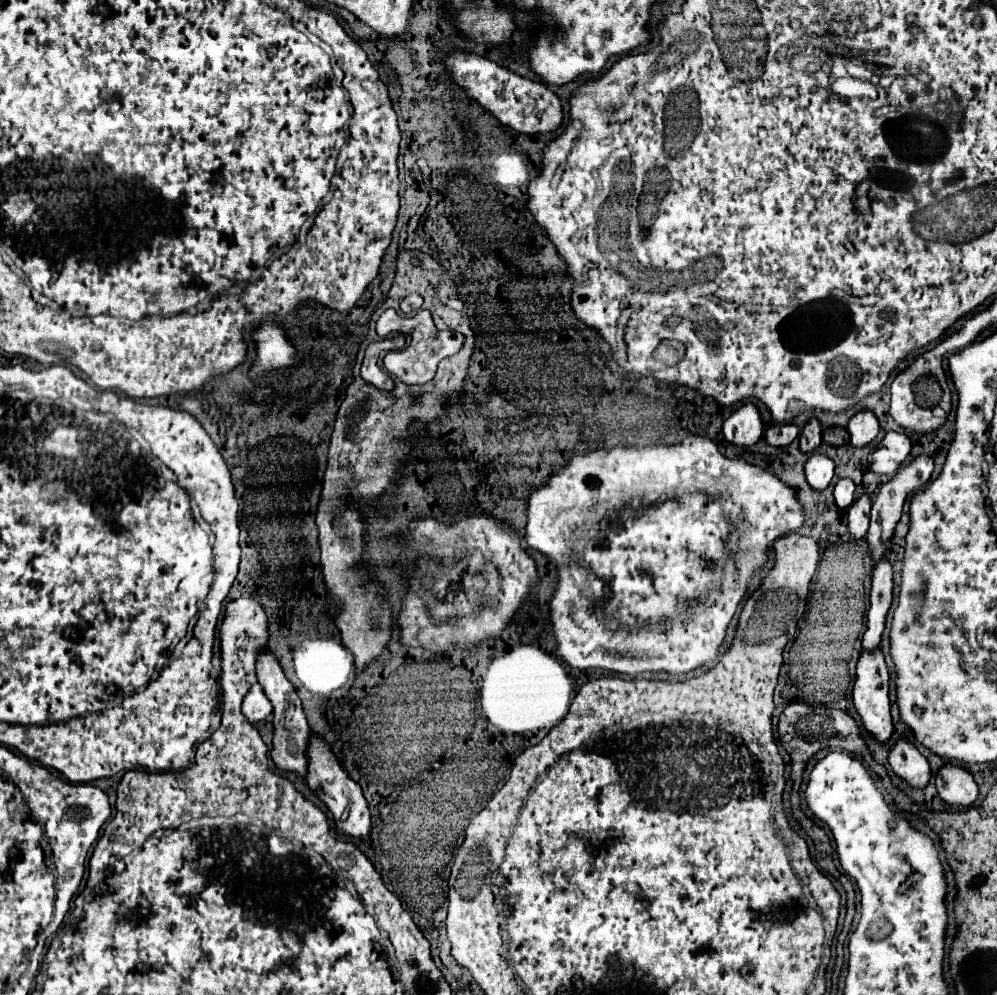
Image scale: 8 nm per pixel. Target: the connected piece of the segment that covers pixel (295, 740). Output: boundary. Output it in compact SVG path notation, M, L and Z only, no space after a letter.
M268 648L256 658L256 676L258 676L258 684L262 686L264 694L268 696L268 700L274 706L274 750L272 750L272 760L282 770L292 770L300 776L306 776L304 748L308 744L310 726L308 726L308 720L304 716L300 698L294 692L294 686L288 682L288 678L284 676L276 656Z

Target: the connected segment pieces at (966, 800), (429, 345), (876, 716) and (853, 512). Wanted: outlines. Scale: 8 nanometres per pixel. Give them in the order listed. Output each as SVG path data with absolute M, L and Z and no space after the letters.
M944 766L936 774L936 788L938 796L950 806L972 808L978 800L978 786L970 772L958 766Z
M389 308L385 310L376 323L376 332L380 337L389 337L396 332L407 333L412 337L412 343L402 352L388 352L384 356L384 368L388 374L398 378L404 384L426 384L428 380L434 378L436 366L442 358L452 356L460 350L462 346L462 334L458 331L443 330L439 331L433 322L430 311L420 310L413 316L404 317Z
M870 652L870 654L862 654L858 660L858 676L854 682L854 692L852 692L852 700L854 700L854 708L862 718L864 730L878 742L878 744L888 744L894 732L892 726L892 718L890 718L890 700L888 700L888 684L890 684L890 674L884 662L882 652Z
M862 496L848 508L848 530L850 538L860 542L868 532L868 514L870 514L870 498Z

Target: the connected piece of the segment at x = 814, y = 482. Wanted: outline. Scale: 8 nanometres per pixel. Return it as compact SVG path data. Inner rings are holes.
M812 454L804 466L804 472L806 472L806 482L810 484L810 488L816 492L822 492L828 488L834 476L834 462L828 456Z

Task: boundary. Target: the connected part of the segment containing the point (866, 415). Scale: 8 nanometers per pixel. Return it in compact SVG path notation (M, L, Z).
M862 410L854 418L850 418L848 432L850 432L850 444L854 448L868 446L878 436L878 420L872 412Z

